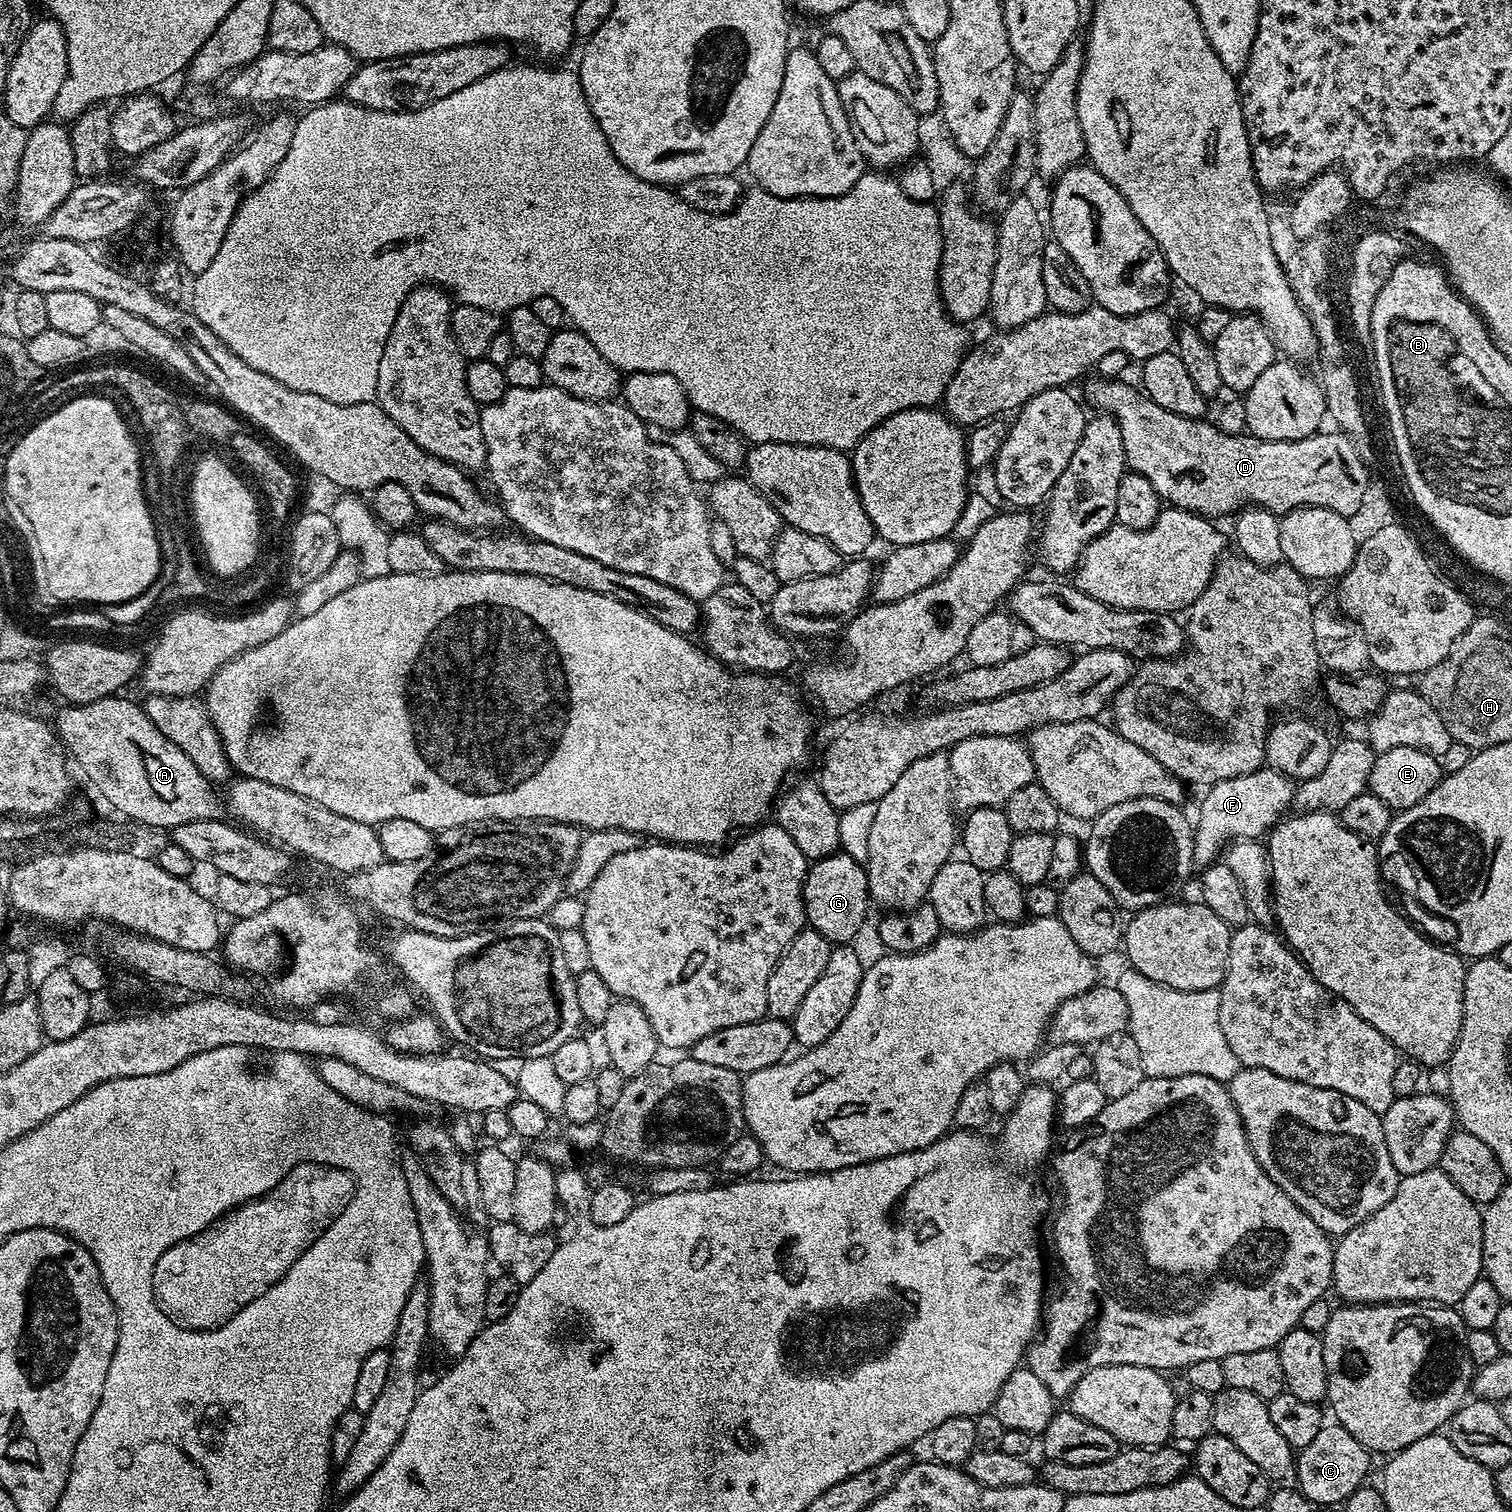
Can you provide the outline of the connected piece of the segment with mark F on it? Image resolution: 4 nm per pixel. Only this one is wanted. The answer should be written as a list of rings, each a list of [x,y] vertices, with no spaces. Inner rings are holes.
[[[1265,766],[1238,778],[1219,780],[1205,792],[1208,793],[1200,804],[1200,817],[1195,817],[1194,839],[1190,845],[1192,860],[1200,870],[1217,863],[1222,850],[1233,840],[1260,840],[1285,815],[1296,797],[1296,784],[1286,774]]]

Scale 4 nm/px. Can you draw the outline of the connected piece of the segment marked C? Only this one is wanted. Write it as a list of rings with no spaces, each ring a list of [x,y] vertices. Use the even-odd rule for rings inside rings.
[[[1335,1422],[1325,1423],[1324,1427],[1318,1430],[1318,1435],[1314,1437],[1314,1442],[1310,1446],[1299,1449],[1294,1460],[1294,1481],[1295,1487],[1303,1496],[1311,1500],[1313,1505],[1336,1504],[1343,1505],[1354,1490],[1358,1490],[1365,1483],[1368,1476],[1368,1459],[1370,1453],[1368,1449],[1346,1430]]]

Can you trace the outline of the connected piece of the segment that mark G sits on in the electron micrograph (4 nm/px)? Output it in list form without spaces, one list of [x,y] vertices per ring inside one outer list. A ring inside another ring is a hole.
[[[844,851],[815,861],[804,879],[804,918],[812,928],[833,946],[848,946],[860,932],[870,909],[868,869]]]

